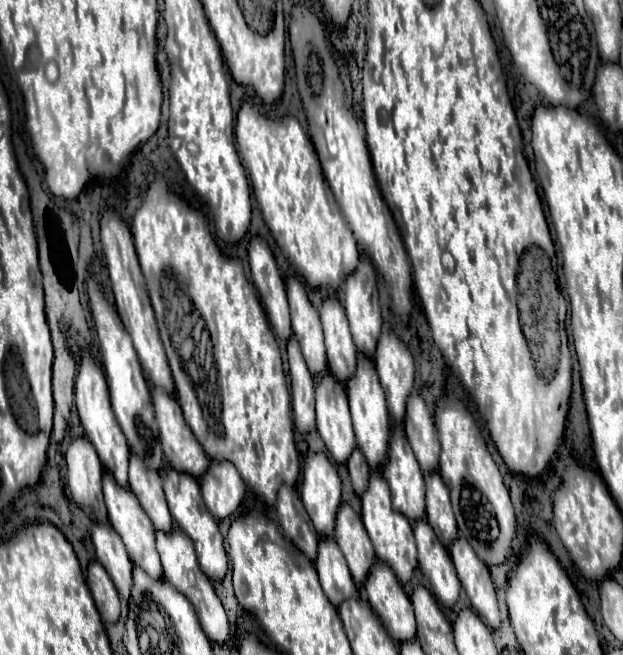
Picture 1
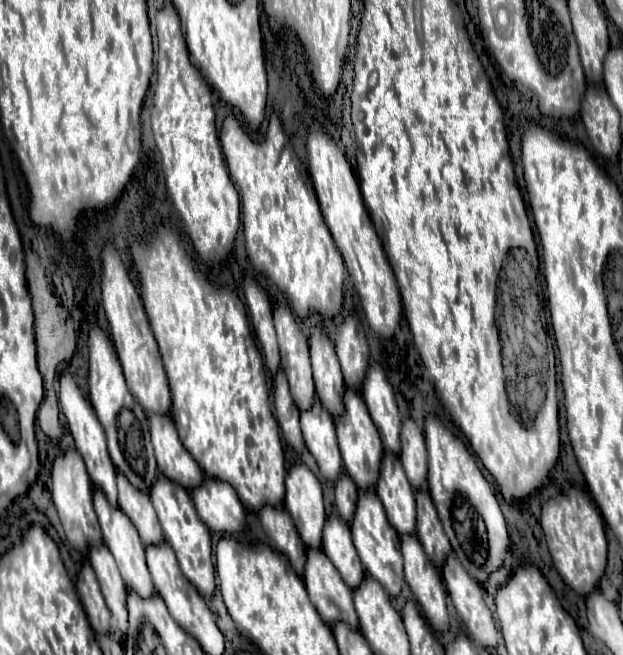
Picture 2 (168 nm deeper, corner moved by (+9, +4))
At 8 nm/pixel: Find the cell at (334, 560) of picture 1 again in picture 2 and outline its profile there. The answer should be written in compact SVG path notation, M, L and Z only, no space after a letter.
M308 550L304 584L314 608L328 626L346 622L350 628L358 628L352 590L344 584L334 564L328 560L328 556L324 556L322 550Z

